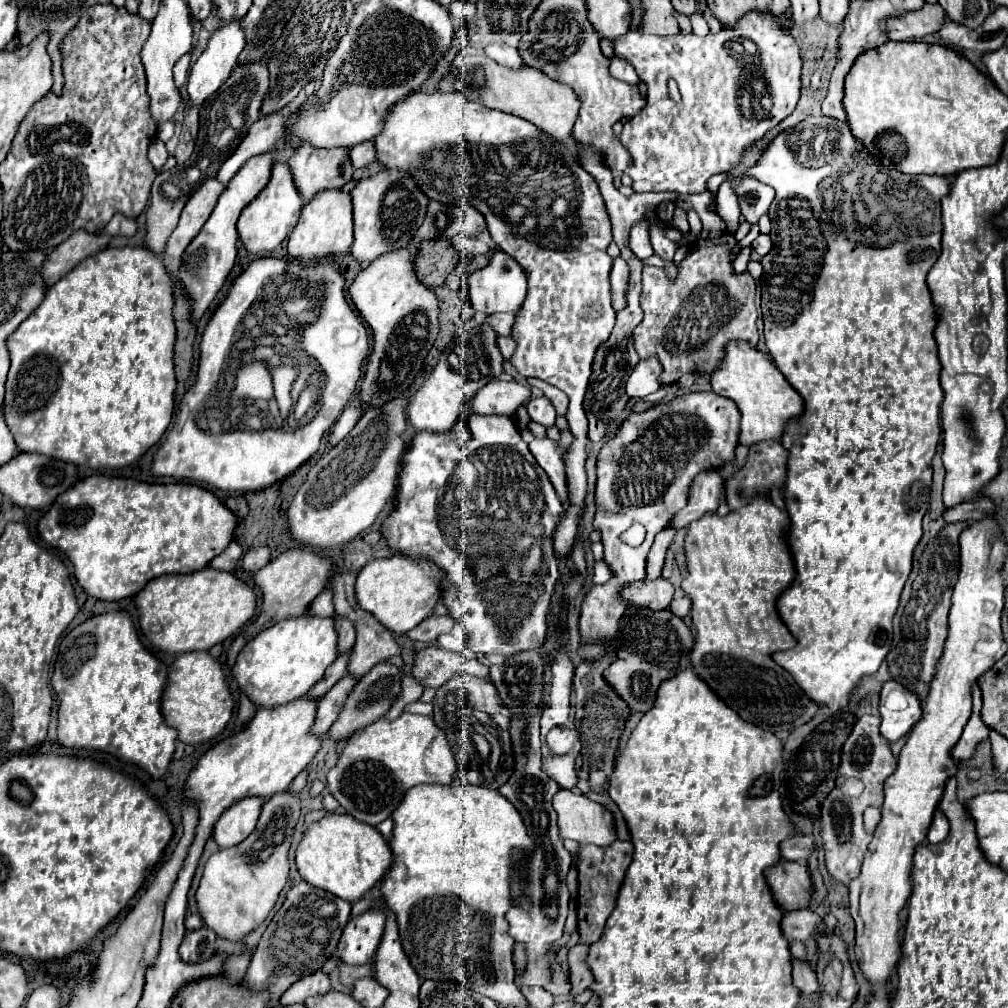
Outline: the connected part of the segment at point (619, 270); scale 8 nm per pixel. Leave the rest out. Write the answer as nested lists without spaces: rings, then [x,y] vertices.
[[[619,256],[613,262],[611,268],[611,300],[613,300],[613,310],[621,312],[627,304],[627,288],[629,288],[629,268],[625,260]]]

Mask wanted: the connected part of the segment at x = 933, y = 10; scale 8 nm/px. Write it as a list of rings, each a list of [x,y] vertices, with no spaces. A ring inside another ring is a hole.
[[[925,4],[921,10],[909,12],[907,16],[899,16],[889,20],[889,40],[915,40],[921,36],[937,34],[945,24],[945,12],[939,4]]]

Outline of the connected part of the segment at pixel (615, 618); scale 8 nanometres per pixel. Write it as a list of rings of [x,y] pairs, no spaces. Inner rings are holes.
[[[695,392],[695,394],[685,394],[679,396],[667,404],[657,404],[645,412],[631,412],[617,436],[613,440],[609,440],[603,450],[599,452],[597,458],[597,514],[595,514],[595,528],[601,530],[601,542],[605,546],[605,556],[603,560],[611,566],[611,570],[615,572],[615,578],[611,578],[607,584],[595,584],[583,602],[581,608],[581,620],[579,620],[579,628],[581,628],[581,650],[579,656],[581,658],[599,658],[599,652],[603,652],[603,642],[613,638],[617,628],[619,628],[619,620],[625,612],[625,604],[619,600],[619,590],[631,582],[637,580],[645,580],[647,574],[647,554],[651,550],[653,538],[655,534],[659,534],[661,530],[671,526],[673,516],[683,510],[687,506],[687,496],[691,490],[693,480],[709,470],[719,470],[725,464],[735,462],[735,448],[739,446],[739,420],[741,420],[741,412],[737,408],[737,404],[729,398],[723,398],[715,392]],[[631,522],[639,522],[645,526],[647,536],[643,540],[641,546],[633,548],[627,546],[625,542],[621,542],[621,532],[625,532]]]

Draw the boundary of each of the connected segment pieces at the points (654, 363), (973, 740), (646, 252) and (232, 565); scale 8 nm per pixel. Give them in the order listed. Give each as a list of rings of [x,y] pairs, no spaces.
[[[649,356],[645,360],[639,360],[639,364],[633,368],[625,390],[633,398],[645,398],[653,394],[661,384],[659,384],[659,374],[663,372],[663,366],[657,356]]]
[[[977,683],[973,684],[972,698],[973,714],[971,714],[971,720],[967,722],[967,726],[963,730],[959,744],[955,746],[955,752],[953,752],[955,760],[971,758],[973,752],[977,750],[977,746],[989,738],[989,728],[981,720],[982,694]]]
[[[647,218],[639,220],[633,228],[631,228],[631,236],[629,236],[629,248],[633,250],[633,254],[639,260],[647,260],[653,256],[653,248],[651,248],[651,240],[649,240],[649,222]]]
[[[233,542],[233,544],[229,544],[227,550],[223,550],[223,554],[219,554],[217,560],[213,558],[209,566],[211,566],[211,568],[217,568],[217,570],[233,572],[233,570],[239,566],[241,558],[243,558],[243,548],[241,548],[239,542]]]

